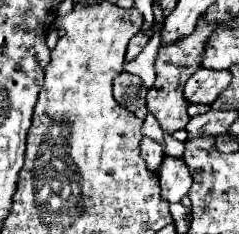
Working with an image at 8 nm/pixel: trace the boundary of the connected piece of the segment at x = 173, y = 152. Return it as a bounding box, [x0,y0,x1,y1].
[165,132,185,156]

